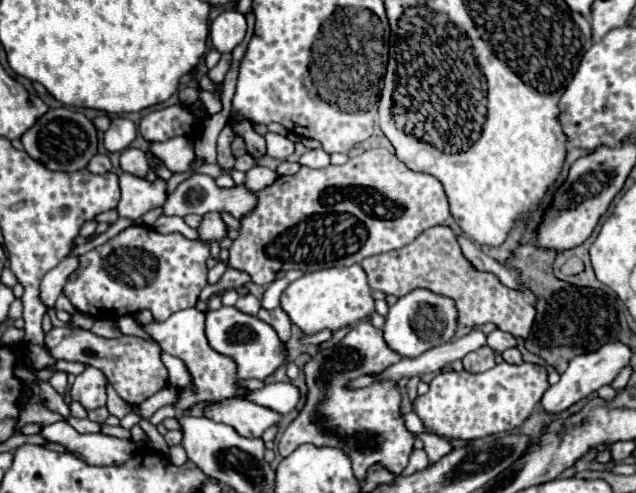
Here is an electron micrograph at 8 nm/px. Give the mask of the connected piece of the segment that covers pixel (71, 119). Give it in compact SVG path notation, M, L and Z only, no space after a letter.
M51 108L47 110L33 128L29 128L23 136L21 136L23 148L25 152L41 162L45 168L49 170L61 170L61 172L77 172L83 170L89 160L97 154L97 130L93 126L93 122L81 114L75 112L71 108Z

